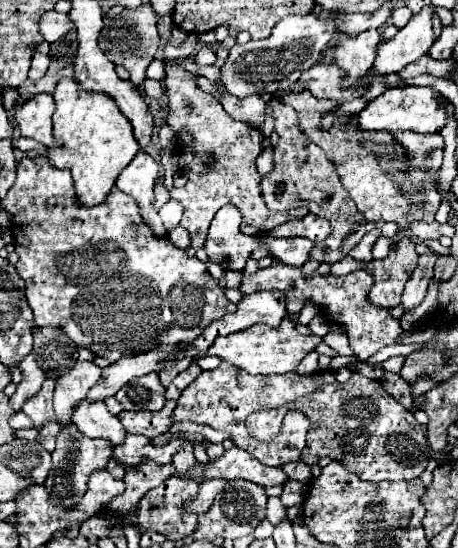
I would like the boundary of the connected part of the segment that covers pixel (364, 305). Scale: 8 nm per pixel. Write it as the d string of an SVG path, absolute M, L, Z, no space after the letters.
M273 259L273 263L267 269L259 269L253 275L243 275L239 289L245 295L255 293L255 291L265 291L265 289L277 289L277 291L285 293L289 313L299 313L305 303L313 303L317 309L325 311L333 323L345 327L351 349L355 351L359 361L367 361L381 347L397 343L399 335L403 333L399 321L391 315L391 309L377 307L367 301L371 285L373 285L373 271L369 271L365 267L355 269L343 277L337 277L331 273L319 275L317 271L311 277L305 277L301 267L291 267L279 259Z

